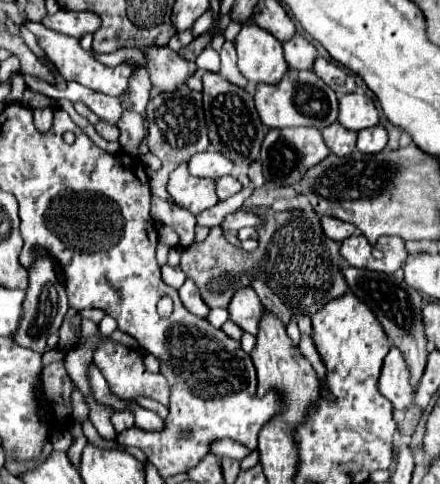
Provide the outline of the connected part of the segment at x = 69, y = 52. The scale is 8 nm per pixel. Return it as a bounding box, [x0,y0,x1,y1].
[27,22,133,96]

